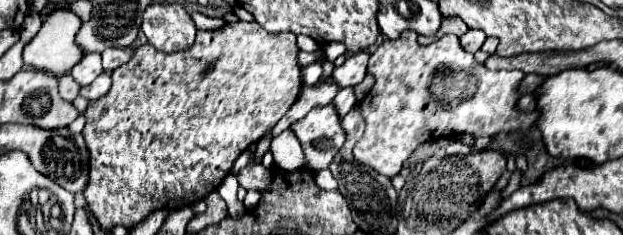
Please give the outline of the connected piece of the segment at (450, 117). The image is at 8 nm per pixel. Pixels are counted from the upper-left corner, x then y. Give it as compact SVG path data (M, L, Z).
M412 30L402 32L398 40L384 40L376 52L370 56L368 72L374 74L376 84L360 102L362 116L366 120L366 132L354 146L354 158L356 162L370 166L372 170L378 170L378 174L392 178L402 170L402 164L410 158L410 154L428 140L444 138L444 136L460 136L470 134L472 138L478 136L496 136L496 134L520 134L526 138L530 130L536 126L540 114L534 112L522 112L518 108L520 100L520 82L526 74L522 70L500 70L490 72L482 64L472 60L472 54L466 54L462 46L458 44L456 36L444 36L428 46L420 46L416 42L418 34Z

